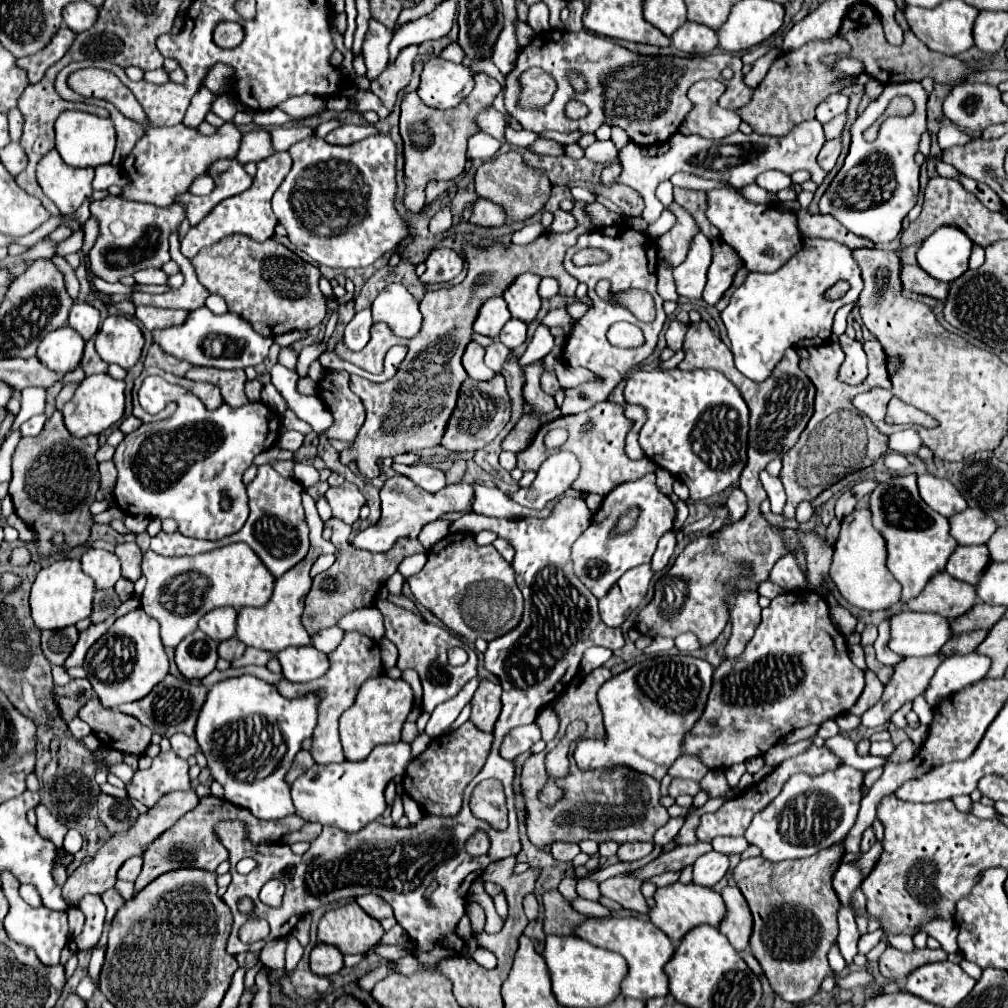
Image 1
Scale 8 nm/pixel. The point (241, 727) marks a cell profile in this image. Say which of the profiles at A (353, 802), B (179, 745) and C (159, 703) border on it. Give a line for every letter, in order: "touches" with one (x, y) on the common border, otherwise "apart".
A: touches (291, 799)
B: touches (197, 741)
C: touches (199, 712)

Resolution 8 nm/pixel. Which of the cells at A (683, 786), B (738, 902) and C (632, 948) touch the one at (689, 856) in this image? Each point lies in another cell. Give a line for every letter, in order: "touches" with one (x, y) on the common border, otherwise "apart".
A: apart
B: apart
C: apart

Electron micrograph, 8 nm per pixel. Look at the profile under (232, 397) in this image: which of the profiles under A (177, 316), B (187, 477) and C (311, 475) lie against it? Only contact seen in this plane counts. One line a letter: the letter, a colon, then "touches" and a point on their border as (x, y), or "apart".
A: apart
B: touches (242, 406)
C: apart

